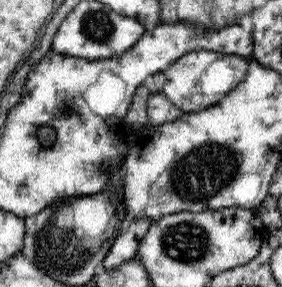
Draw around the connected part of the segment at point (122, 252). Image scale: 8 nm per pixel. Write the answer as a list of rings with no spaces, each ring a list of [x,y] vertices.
[[[133,220],[130,222],[128,229],[117,235],[109,249],[108,255],[100,264],[106,271],[111,271],[117,266],[124,265],[126,262],[137,259],[138,250],[142,239],[148,230],[151,223],[146,220]]]

